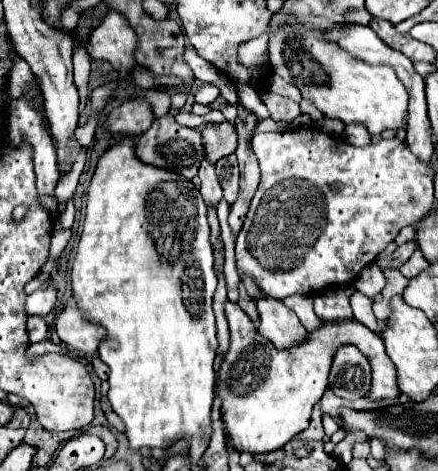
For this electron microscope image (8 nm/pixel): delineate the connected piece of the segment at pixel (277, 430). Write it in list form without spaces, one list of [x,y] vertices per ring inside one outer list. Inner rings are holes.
[[[227,301],[225,313],[231,329],[231,347],[219,369],[219,395],[223,399],[223,423],[229,441],[237,451],[251,455],[271,453],[307,429],[311,411],[321,399],[335,351],[341,345],[355,345],[371,363],[373,383],[369,397],[395,399],[401,391],[397,385],[397,369],[385,353],[381,335],[373,333],[355,319],[339,323],[321,323],[319,329],[307,333],[301,345],[293,349],[277,349],[269,339],[261,337],[251,317],[237,305]]]

